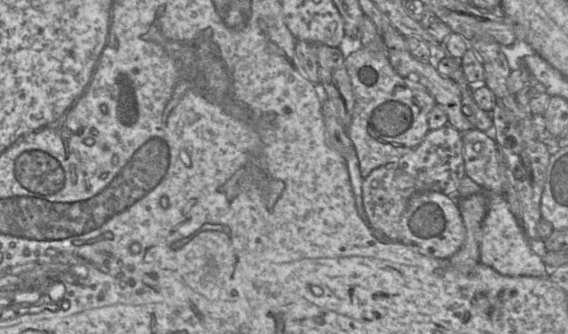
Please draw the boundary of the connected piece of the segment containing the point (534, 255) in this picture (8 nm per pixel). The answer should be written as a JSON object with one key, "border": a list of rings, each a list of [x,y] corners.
{"border":[[[465,176],[461,181],[457,194],[452,197],[459,200],[481,192],[486,194],[488,210],[480,232],[480,262],[505,276],[549,276],[551,270],[543,262],[541,250],[532,244],[532,241],[526,236],[520,222],[513,215],[504,194],[485,191],[472,179]]]}

